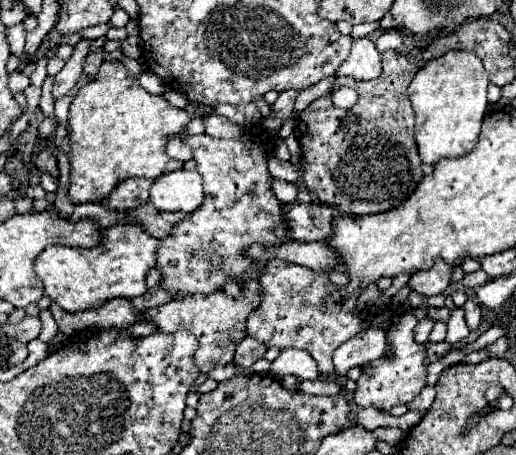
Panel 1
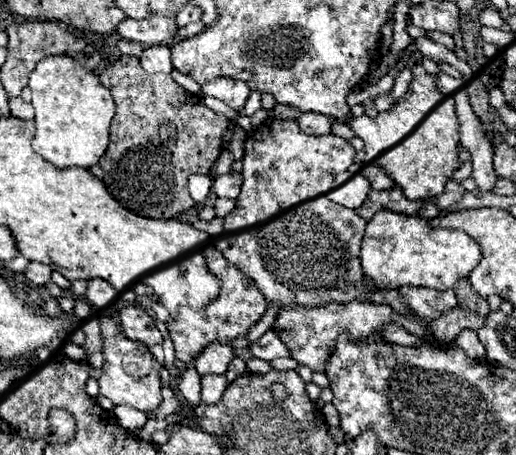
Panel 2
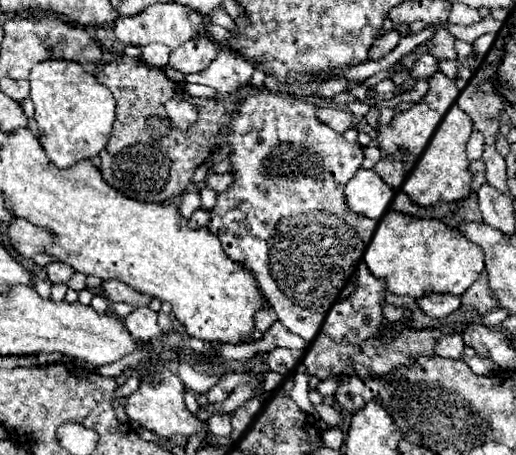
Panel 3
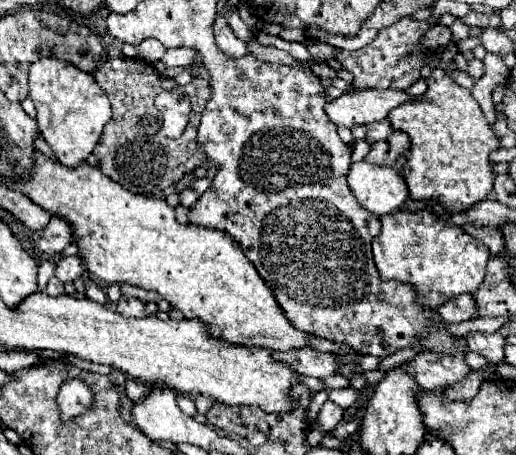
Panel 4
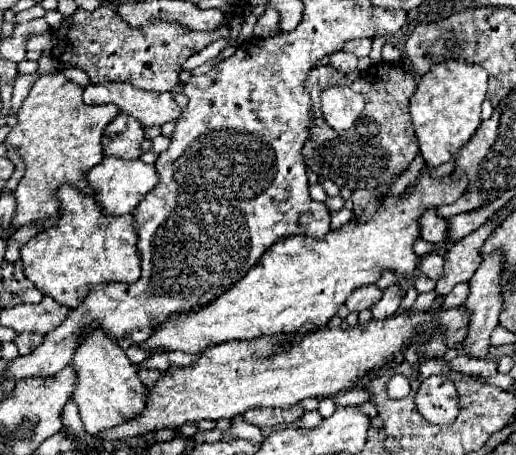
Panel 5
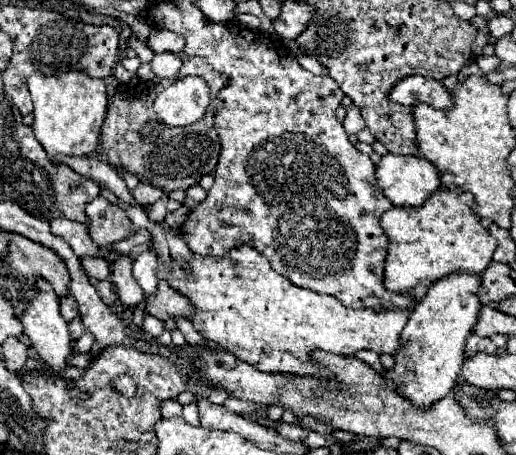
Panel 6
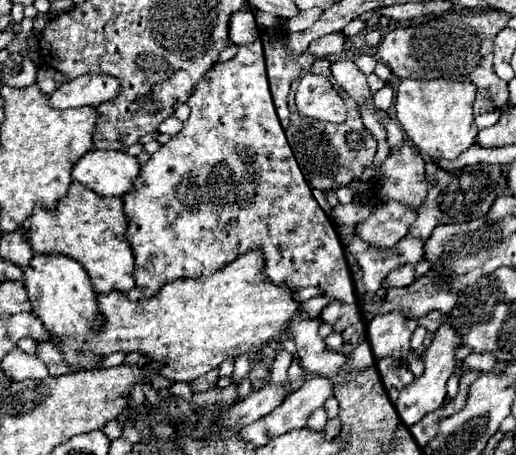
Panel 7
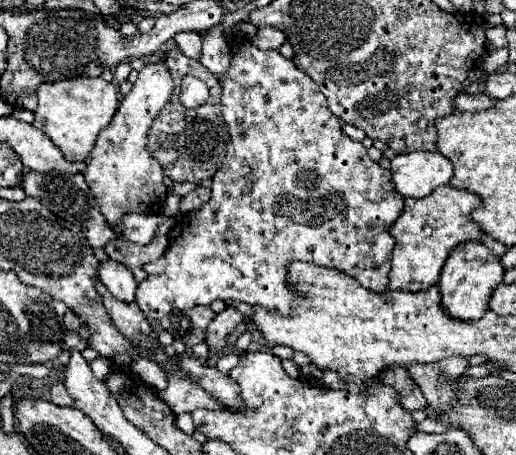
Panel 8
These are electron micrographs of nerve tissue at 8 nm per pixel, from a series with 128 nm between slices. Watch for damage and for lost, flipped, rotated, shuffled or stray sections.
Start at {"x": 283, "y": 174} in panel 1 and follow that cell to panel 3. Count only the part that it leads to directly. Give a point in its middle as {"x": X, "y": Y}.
{"x": 217, "y": 183}

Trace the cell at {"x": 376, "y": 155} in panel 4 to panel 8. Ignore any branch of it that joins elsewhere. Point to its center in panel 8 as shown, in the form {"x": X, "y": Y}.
{"x": 389, "y": 61}

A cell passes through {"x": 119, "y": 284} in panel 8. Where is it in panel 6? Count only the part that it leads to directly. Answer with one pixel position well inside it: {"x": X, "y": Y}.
{"x": 97, "y": 268}

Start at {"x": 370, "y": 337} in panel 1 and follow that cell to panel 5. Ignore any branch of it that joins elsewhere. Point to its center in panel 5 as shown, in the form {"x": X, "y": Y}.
{"x": 390, "y": 299}

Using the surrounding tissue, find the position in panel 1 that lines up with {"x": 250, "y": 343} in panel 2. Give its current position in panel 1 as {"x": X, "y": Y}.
{"x": 259, "y": 351}

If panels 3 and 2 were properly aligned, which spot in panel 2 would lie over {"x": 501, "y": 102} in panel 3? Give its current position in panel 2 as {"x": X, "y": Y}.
{"x": 502, "y": 98}

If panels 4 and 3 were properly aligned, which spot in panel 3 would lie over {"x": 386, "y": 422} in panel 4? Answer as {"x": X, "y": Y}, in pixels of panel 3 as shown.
{"x": 378, "y": 417}

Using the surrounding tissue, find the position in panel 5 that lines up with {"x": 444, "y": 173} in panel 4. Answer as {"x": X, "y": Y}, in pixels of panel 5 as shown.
{"x": 71, "y": 173}

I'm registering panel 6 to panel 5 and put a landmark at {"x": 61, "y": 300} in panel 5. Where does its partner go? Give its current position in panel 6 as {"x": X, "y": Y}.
{"x": 454, "y": 300}

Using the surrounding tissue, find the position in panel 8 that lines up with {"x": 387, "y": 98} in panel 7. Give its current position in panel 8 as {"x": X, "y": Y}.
{"x": 121, "y": 95}

